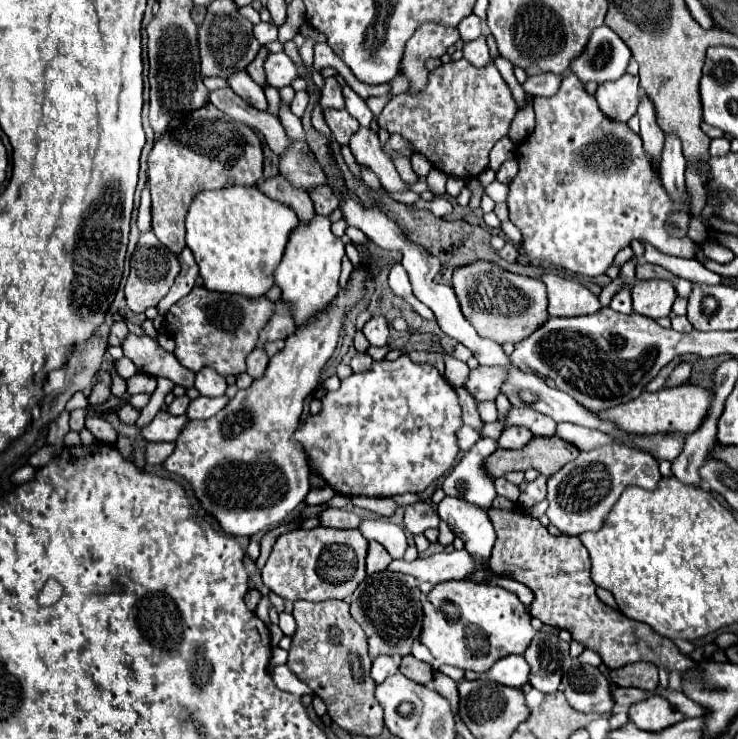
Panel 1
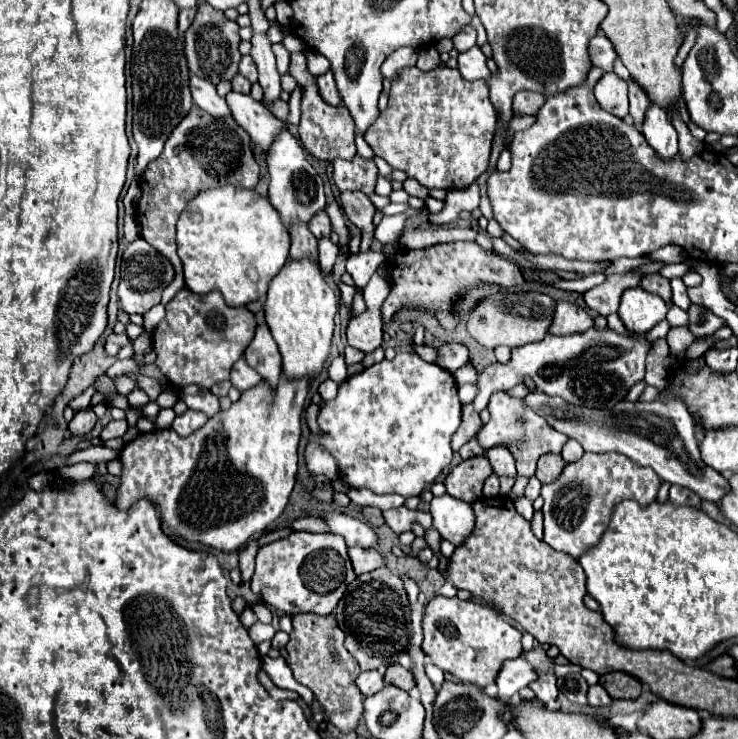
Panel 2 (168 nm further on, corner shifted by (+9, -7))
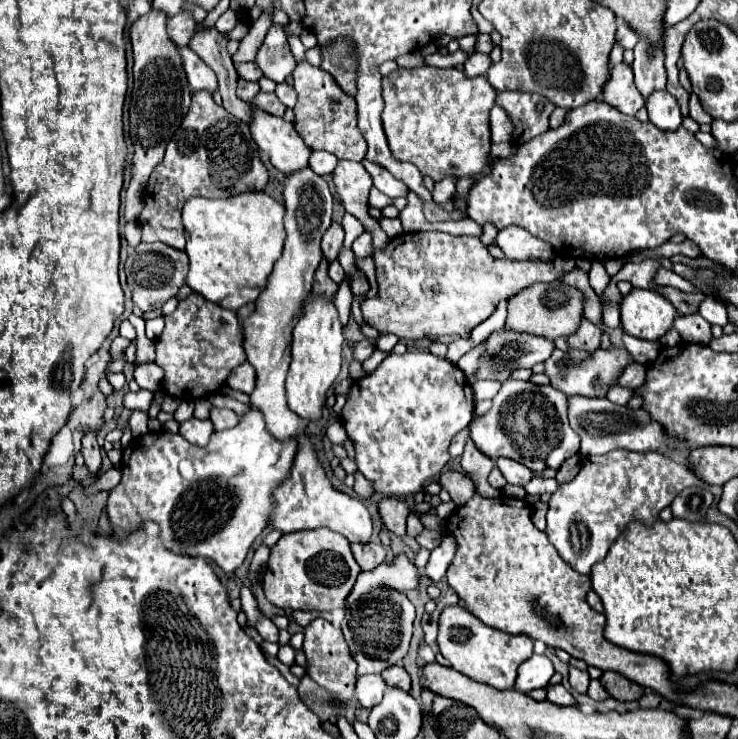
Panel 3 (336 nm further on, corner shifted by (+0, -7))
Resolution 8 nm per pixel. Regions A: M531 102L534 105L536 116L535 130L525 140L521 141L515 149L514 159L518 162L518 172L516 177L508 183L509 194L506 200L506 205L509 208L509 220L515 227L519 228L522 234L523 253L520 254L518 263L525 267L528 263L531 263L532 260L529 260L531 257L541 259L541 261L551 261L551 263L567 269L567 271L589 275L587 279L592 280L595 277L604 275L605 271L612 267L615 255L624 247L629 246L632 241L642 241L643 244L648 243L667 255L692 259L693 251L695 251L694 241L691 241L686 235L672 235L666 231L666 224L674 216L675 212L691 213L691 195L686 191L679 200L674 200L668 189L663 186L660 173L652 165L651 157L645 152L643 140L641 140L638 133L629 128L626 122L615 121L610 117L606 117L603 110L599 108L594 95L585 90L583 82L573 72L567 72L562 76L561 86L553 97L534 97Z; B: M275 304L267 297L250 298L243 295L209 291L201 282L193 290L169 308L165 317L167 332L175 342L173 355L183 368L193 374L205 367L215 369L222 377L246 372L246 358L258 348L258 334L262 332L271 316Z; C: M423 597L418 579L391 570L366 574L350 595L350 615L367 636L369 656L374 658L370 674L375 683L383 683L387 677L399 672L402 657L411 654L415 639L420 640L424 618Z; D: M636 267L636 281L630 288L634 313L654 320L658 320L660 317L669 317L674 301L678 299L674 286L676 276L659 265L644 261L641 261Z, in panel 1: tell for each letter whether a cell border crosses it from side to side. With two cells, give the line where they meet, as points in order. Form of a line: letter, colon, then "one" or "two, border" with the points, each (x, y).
A: one
B: one
C: two, border (374, 658), (379, 654), (398, 655), (401, 658)
D: two, border (636, 278), (661, 278), (674, 281)

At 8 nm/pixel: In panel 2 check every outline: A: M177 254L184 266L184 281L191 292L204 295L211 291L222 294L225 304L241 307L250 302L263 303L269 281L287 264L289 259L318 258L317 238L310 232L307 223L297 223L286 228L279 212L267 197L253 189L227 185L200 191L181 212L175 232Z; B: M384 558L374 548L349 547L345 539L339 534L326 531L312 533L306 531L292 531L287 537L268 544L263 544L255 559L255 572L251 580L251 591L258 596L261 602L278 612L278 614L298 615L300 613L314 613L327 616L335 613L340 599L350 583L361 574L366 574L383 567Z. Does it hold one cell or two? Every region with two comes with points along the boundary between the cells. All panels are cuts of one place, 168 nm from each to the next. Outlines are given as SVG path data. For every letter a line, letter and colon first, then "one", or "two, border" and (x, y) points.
A: two, border (289, 229), (290, 244), (289, 258)
B: two, border (349, 547), (347, 553), (353, 571), (357, 575)

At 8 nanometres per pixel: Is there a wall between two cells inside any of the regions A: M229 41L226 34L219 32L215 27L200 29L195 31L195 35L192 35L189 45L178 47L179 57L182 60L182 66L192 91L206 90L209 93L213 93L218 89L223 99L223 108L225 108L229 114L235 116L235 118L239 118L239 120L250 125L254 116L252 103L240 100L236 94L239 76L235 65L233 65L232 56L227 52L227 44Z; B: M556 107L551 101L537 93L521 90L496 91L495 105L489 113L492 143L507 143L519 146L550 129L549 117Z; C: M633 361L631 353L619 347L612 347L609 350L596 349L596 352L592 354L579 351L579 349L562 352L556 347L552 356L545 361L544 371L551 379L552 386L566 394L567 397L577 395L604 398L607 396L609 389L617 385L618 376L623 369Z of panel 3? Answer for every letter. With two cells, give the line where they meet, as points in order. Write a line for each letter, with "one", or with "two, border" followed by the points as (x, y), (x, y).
A: two, border (188, 45), (214, 73), (218, 88)
B: two, border (495, 105), (500, 105), (510, 120), (510, 141)
C: one

